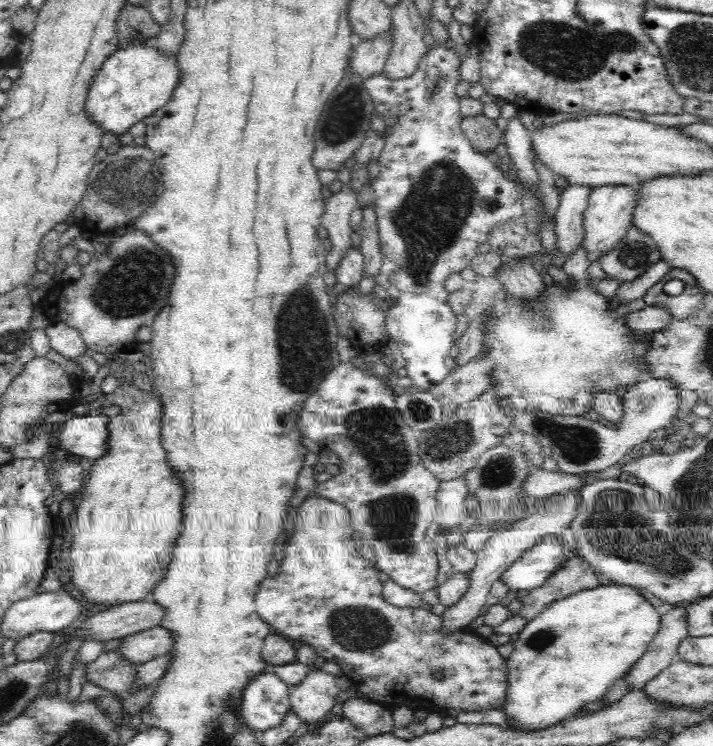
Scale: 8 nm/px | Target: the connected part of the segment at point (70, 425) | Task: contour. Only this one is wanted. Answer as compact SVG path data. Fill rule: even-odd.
M96 411L76 415L70 420L61 422L58 434L58 446L71 455L84 456L94 461L107 452L108 417Z

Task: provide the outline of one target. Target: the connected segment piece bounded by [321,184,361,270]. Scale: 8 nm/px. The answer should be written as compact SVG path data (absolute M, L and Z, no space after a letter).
M342 184L338 192L324 199L321 225L328 231L332 242L332 250L326 254L327 268L330 270L338 268L342 254L353 244L350 240L350 214L361 208L356 198L357 194L358 191L348 187L348 184Z

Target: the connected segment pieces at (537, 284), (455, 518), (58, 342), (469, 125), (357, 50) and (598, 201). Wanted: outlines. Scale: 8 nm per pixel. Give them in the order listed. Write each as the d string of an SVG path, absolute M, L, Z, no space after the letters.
M504 260L496 268L494 280L500 283L508 295L522 300L534 300L540 296L544 283L542 276L530 262L511 262Z
M464 476L452 480L439 481L437 491L437 518L440 533L458 528L464 517L464 502L469 496Z
M64 322L49 324L45 331L51 348L66 358L78 360L84 354L92 352L81 338L80 332L69 324Z
M483 112L476 116L462 118L462 133L477 153L494 150L497 145L504 142L504 133L494 121Z
M393 34L378 36L378 38L368 40L368 42L361 42L353 47L349 56L348 70L353 72L353 76L358 76L363 81L382 74L392 44Z
M604 185L593 187L589 196L588 208L584 211L583 225L585 237L581 242L587 250L587 257L590 262L599 259L605 252L612 250L618 240L622 240L628 232L636 206L638 187L634 185Z

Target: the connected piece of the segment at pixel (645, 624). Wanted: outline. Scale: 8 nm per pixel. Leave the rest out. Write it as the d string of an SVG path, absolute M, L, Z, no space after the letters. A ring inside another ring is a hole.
M602 580L596 588L588 588L587 590L576 592L564 599L556 600L549 603L543 608L539 616L530 620L523 630L518 633L518 638L513 643L512 654L507 658L508 663L508 688L505 694L503 712L506 714L508 720L506 724L516 722L523 728L523 730L538 730L538 728L546 729L552 724L559 724L566 718L571 718L574 712L579 712L586 704L598 700L600 697L605 696L606 691L615 680L622 678L628 670L634 666L634 663L648 650L650 642L660 629L661 616L656 611L656 607L640 593L639 589L635 587L629 588L627 585L613 584Z

